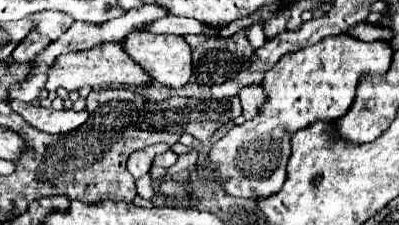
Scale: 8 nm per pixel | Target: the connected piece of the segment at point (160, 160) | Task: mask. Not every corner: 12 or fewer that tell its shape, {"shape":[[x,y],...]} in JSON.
{"shape":[[174,151],[156,155],[152,165],[172,167],[178,161]]}

